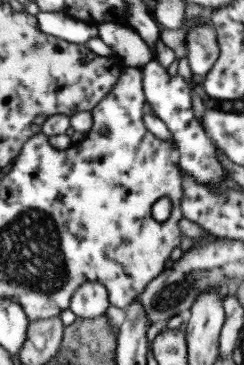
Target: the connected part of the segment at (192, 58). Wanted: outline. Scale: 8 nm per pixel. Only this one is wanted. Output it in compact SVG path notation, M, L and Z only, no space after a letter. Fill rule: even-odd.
M200 24L193 37L187 37L189 65L192 72L206 77L222 57L218 29L212 24Z

